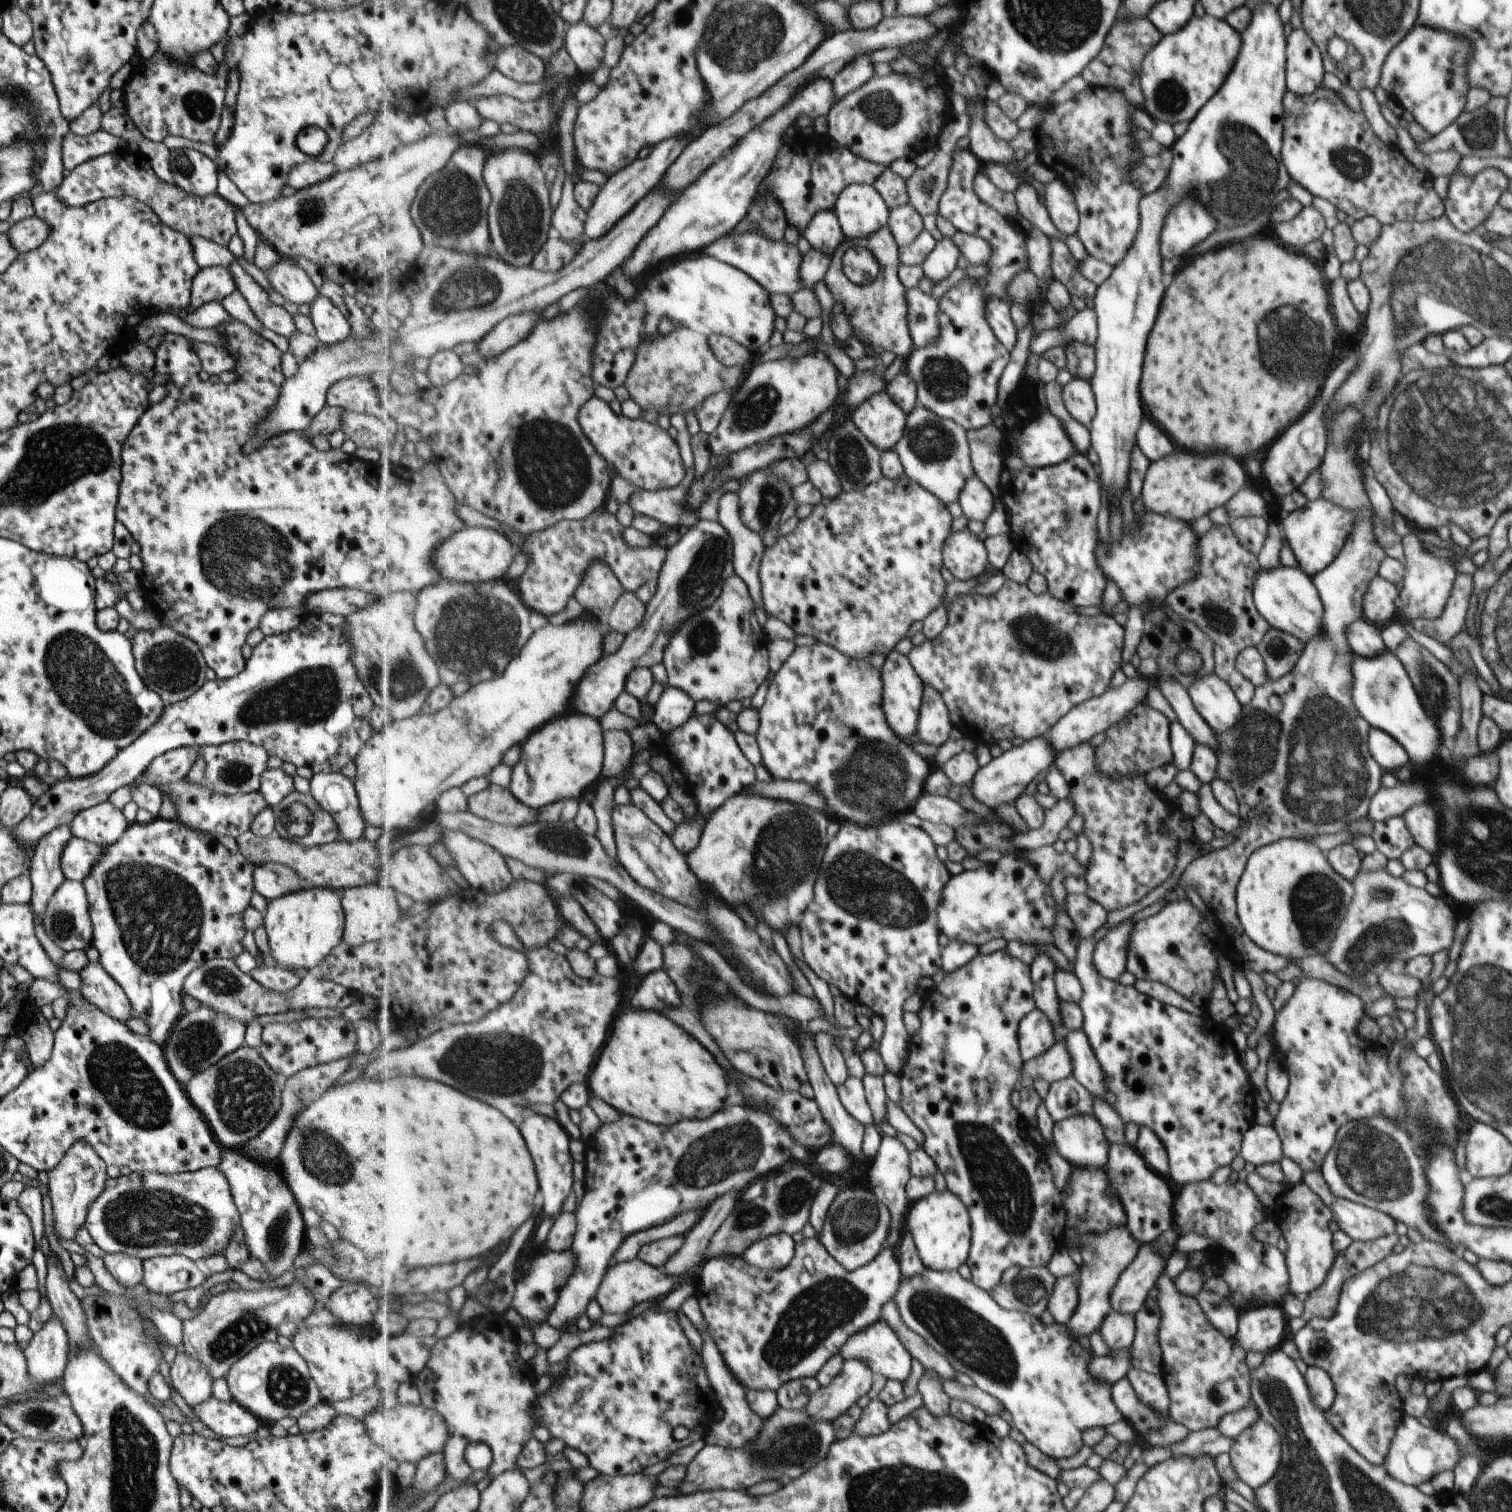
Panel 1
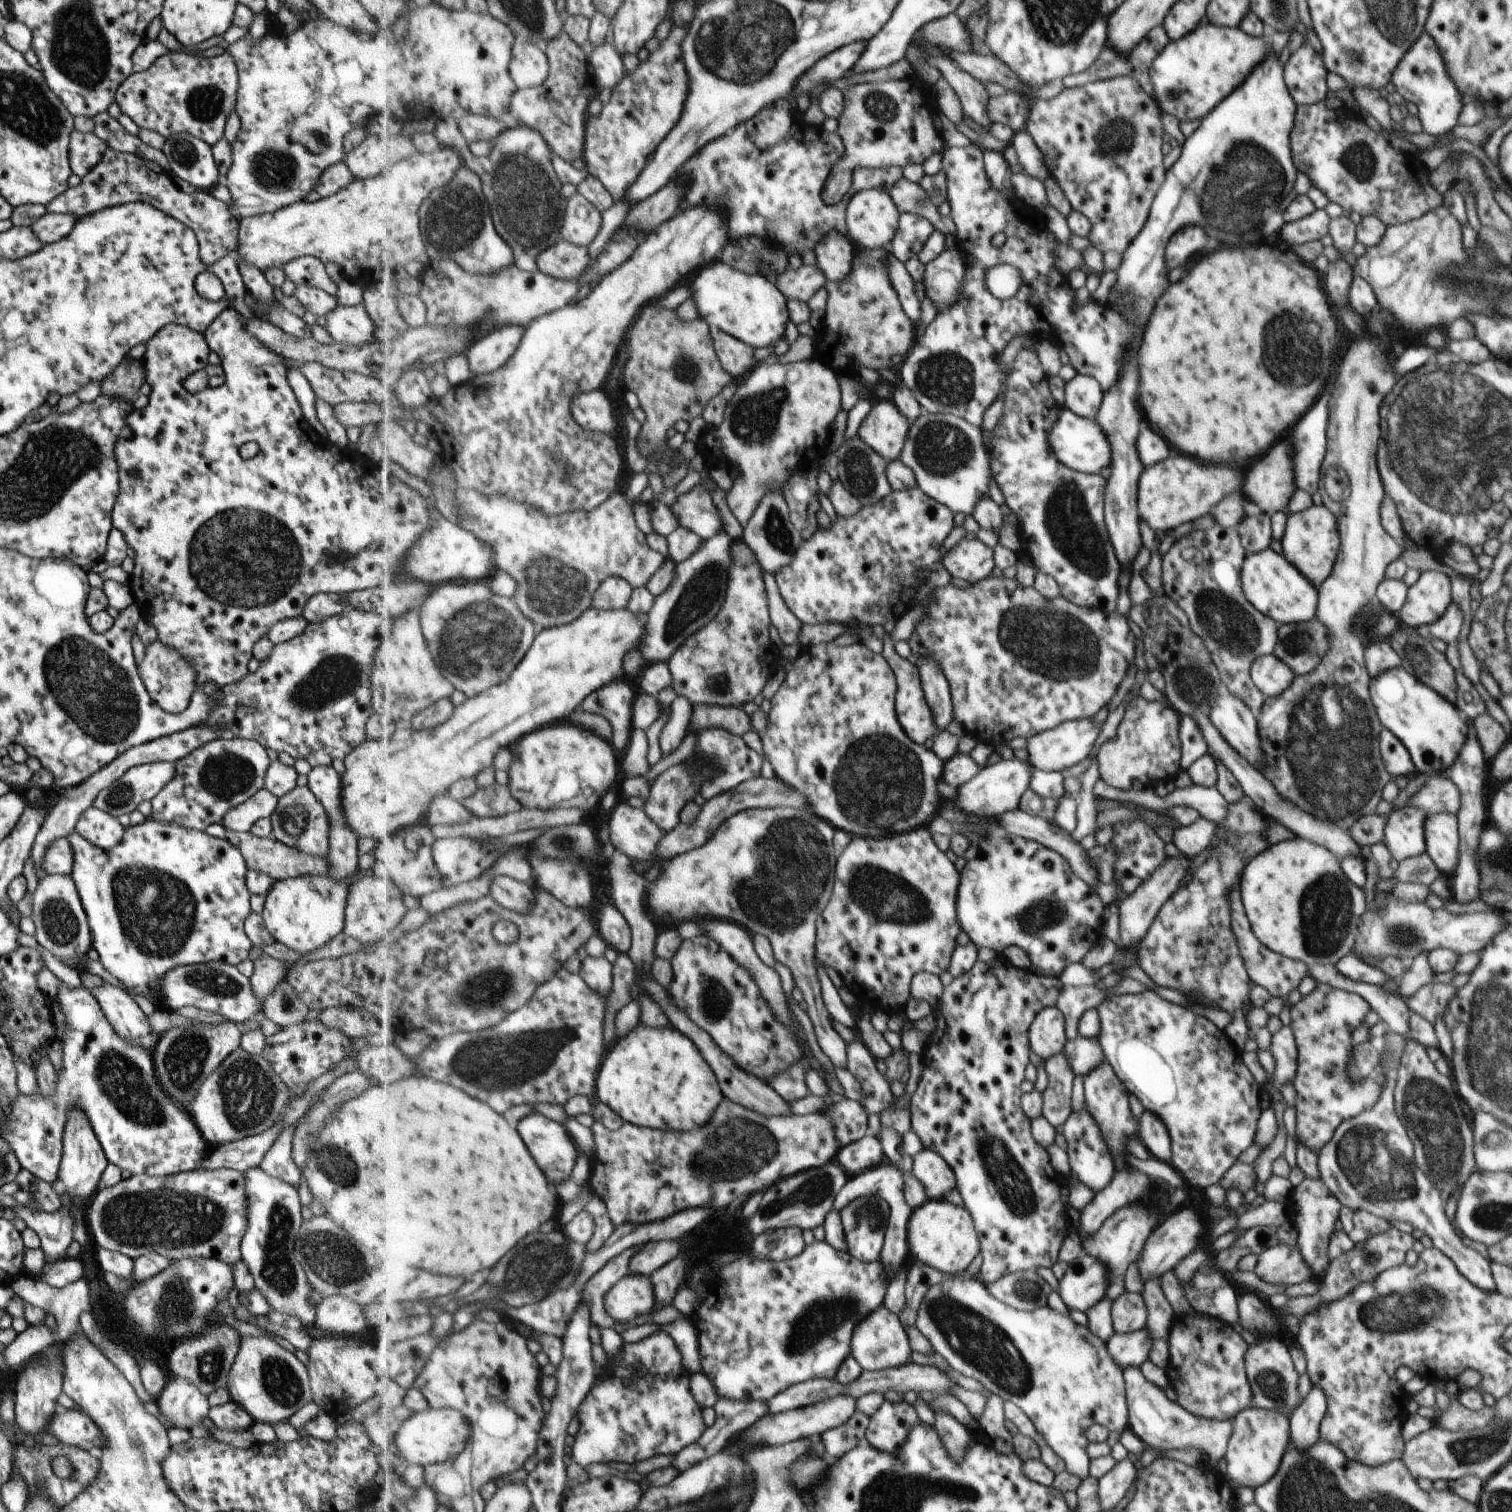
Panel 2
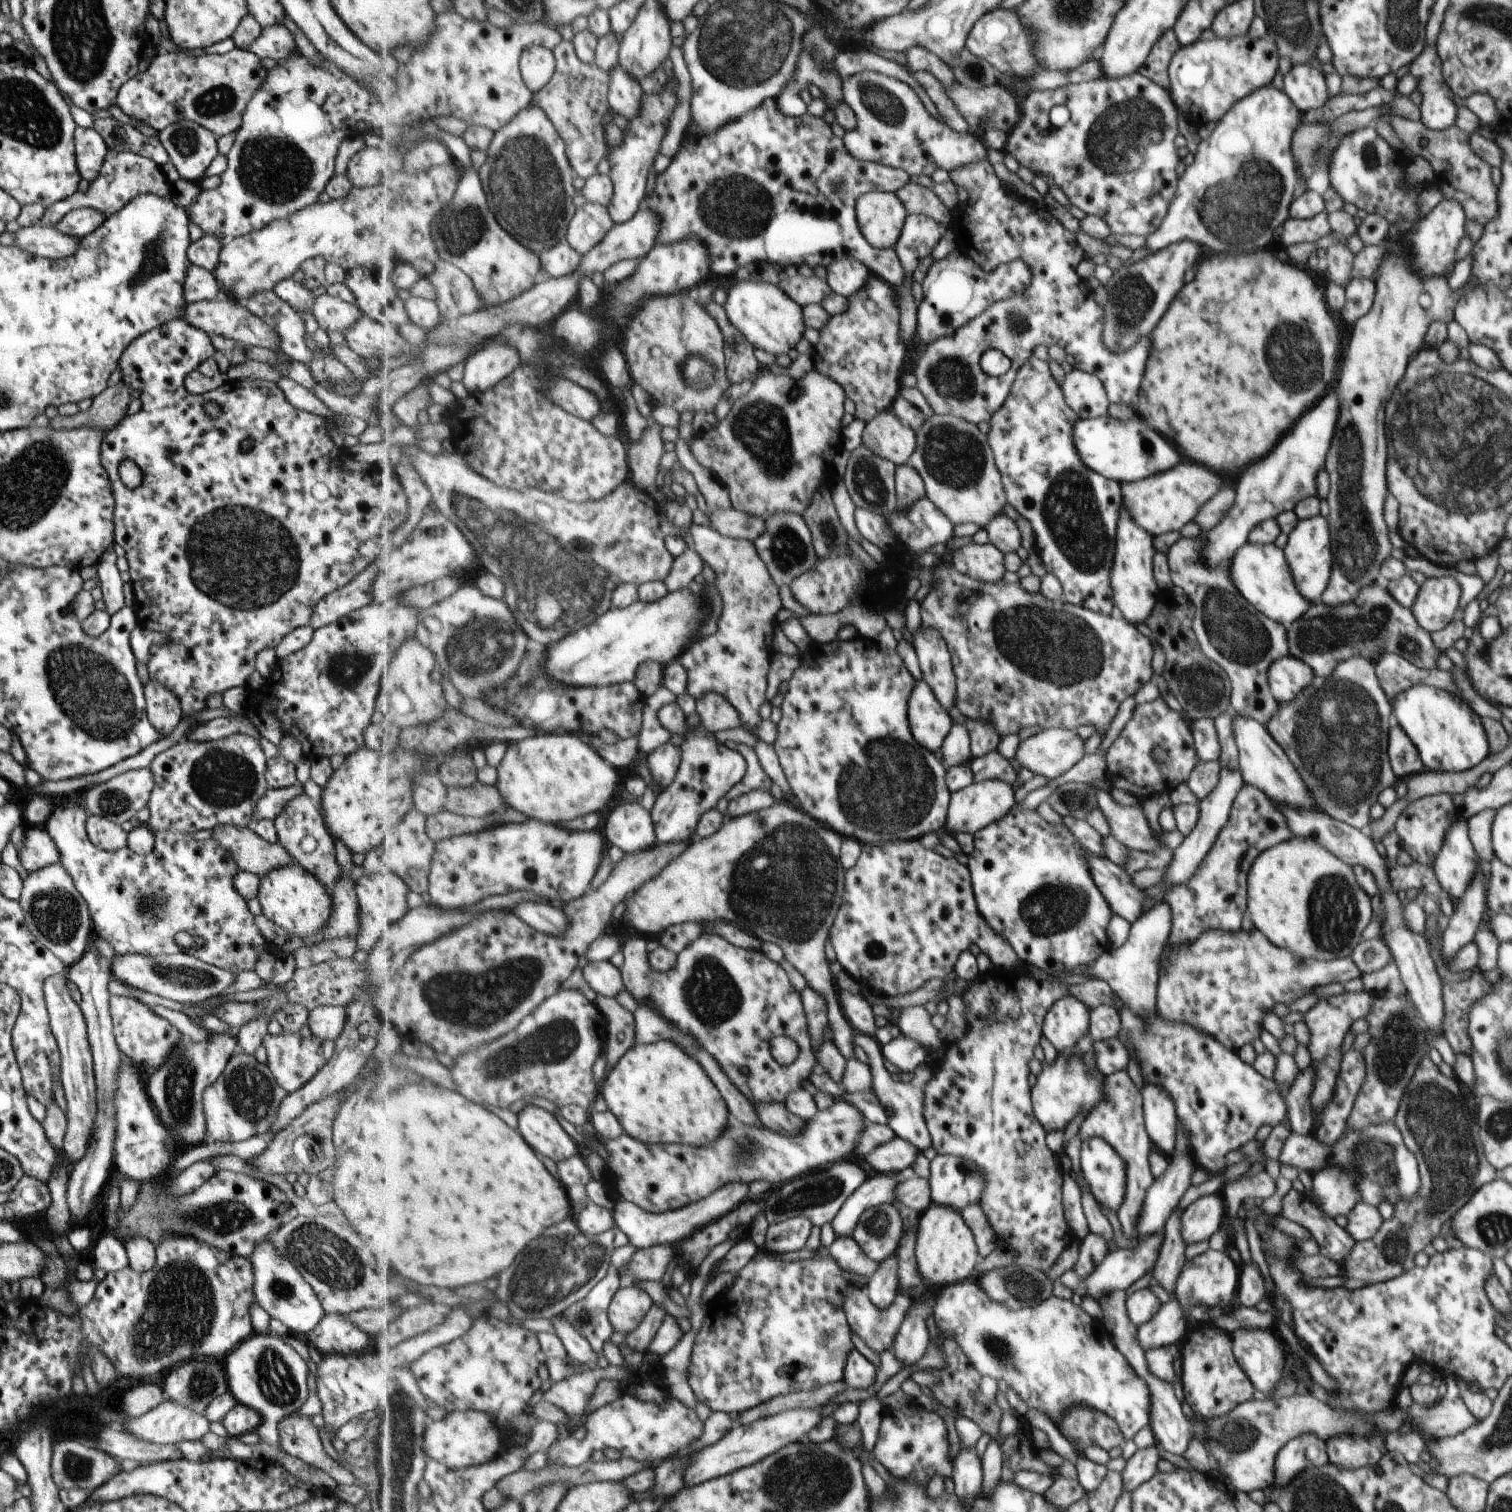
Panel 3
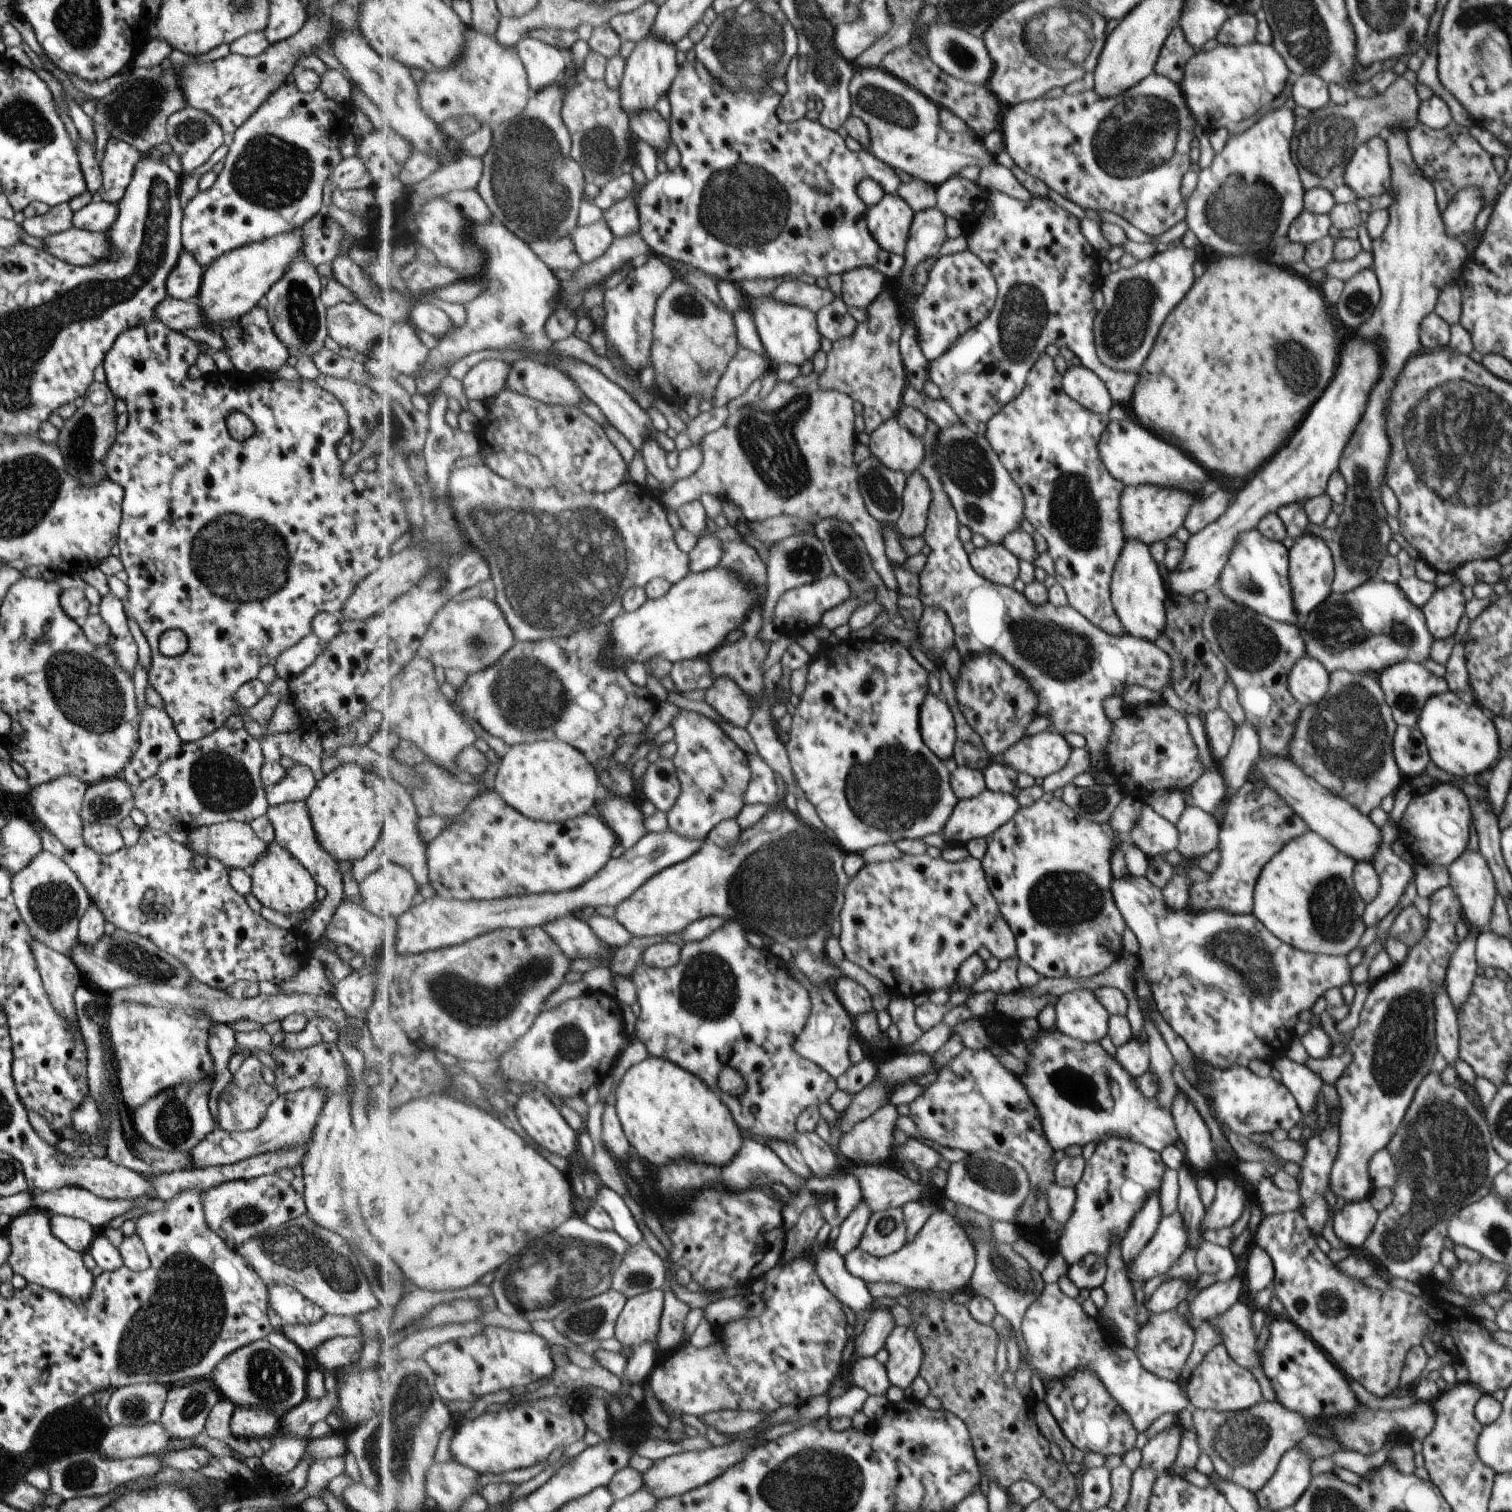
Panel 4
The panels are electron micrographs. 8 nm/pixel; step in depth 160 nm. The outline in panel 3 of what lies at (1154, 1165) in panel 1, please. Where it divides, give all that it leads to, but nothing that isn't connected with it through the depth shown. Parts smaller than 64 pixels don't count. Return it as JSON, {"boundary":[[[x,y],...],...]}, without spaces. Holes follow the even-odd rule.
{"boundary":[[[1144,1082],[1141,1091],[1141,1108],[1145,1133],[1151,1147],[1168,1157],[1174,1152],[1177,1119],[1175,1106],[1169,1094],[1149,1082]]]}

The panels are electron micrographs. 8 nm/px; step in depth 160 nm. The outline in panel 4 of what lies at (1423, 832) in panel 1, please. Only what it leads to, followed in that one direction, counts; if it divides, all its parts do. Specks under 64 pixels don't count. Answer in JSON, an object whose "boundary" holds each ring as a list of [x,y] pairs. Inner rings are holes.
{"boundary":[[[1465,850],[1447,868],[1449,886],[1464,907],[1465,918],[1480,931],[1487,930],[1496,888],[1485,859],[1479,852]]]}

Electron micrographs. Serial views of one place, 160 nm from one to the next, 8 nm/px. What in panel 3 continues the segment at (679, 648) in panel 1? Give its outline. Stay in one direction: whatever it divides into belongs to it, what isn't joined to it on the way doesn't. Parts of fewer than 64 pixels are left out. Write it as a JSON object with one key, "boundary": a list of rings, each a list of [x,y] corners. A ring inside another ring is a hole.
{"boundary":[[[694,523],[687,527],[683,538],[688,550],[676,558],[671,574],[665,578],[669,592],[677,592],[677,590],[685,590],[685,588],[694,586],[695,578],[703,572],[703,568],[707,564],[717,572],[717,588],[724,599],[724,610],[718,622],[717,632],[712,636],[695,639],[679,658],[679,662],[685,666],[687,676],[689,676],[687,694],[693,696],[695,701],[705,697],[708,693],[723,694],[734,708],[737,708],[737,712],[740,713],[741,719],[744,721],[743,727],[755,735],[753,730],[761,722],[764,722],[761,720],[759,710],[765,704],[765,700],[767,701],[770,665],[775,654],[774,635],[778,628],[776,618],[779,610],[783,609],[779,588],[777,588],[764,560],[760,558],[760,552],[753,541],[729,538],[709,526],[699,526]]]}

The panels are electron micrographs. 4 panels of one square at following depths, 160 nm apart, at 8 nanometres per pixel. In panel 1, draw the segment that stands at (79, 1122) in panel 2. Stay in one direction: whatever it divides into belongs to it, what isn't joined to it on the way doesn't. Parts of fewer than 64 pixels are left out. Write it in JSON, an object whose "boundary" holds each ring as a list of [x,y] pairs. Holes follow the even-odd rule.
{"boundary":[[[75,1141],[63,1153],[58,1163],[47,1172],[47,1194],[52,1206],[53,1228],[61,1238],[73,1239],[77,1228],[85,1224],[89,1205],[101,1194],[107,1176],[106,1164],[85,1141]]]}

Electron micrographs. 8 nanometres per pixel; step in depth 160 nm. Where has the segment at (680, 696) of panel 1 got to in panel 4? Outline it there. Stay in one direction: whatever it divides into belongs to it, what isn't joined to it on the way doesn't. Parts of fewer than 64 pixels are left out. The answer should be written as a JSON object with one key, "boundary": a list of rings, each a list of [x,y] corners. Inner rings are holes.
{"boundary":[[[660,758],[647,769],[642,792],[657,810],[667,814],[675,806],[682,791],[675,763]]]}

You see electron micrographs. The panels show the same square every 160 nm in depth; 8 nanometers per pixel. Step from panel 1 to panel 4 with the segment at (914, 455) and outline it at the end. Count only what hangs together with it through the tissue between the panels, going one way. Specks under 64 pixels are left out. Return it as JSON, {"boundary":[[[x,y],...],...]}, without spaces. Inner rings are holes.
{"boundary":[[[955,423],[948,429],[940,430],[939,442],[934,449],[933,456],[941,471],[946,491],[956,506],[961,524],[967,525],[974,533],[982,534],[990,543],[996,545],[1003,545],[1009,533],[1021,530],[1021,522],[1026,519],[1024,490],[1018,482],[1015,482],[1013,475],[1007,470],[1000,455],[985,435],[979,436],[967,425]]]}

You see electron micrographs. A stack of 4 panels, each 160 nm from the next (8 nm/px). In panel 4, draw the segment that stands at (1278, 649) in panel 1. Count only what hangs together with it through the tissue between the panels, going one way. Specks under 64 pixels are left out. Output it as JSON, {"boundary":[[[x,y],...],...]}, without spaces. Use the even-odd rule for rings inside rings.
{"boundary":[[[1374,577],[1349,593],[1333,593],[1314,612],[1300,619],[1299,628],[1309,658],[1318,660],[1330,674],[1339,669],[1357,674],[1381,674],[1383,669],[1401,661],[1421,664],[1430,658],[1433,638],[1432,633],[1425,628],[1423,615],[1421,608],[1409,602],[1396,583]]]}

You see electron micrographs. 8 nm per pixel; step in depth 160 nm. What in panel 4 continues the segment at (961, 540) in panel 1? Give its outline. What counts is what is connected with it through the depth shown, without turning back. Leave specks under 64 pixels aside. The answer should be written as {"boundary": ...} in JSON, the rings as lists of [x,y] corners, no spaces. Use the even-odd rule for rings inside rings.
{"boundary":[[[989,543],[985,548],[975,548],[970,561],[981,576],[997,584],[1012,587],[1013,582],[1020,578],[1022,560],[1003,545]]]}

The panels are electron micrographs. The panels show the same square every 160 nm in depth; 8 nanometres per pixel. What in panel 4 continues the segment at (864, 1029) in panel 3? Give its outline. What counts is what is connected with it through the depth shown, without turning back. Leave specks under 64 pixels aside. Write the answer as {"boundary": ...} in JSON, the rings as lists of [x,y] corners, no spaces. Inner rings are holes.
{"boundary":[[[845,974],[834,980],[833,984],[841,1002],[853,1017],[871,1010],[875,1012],[873,996],[866,986]]]}

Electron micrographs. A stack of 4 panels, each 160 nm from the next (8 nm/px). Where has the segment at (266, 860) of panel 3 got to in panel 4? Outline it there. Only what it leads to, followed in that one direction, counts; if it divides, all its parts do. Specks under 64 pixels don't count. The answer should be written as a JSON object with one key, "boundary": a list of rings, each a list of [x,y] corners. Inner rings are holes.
{"boundary":[[[225,821],[190,830],[184,845],[191,852],[200,854],[202,857],[217,859],[226,869],[244,869],[246,871],[266,849],[265,842],[251,830],[247,823],[237,821]]]}

